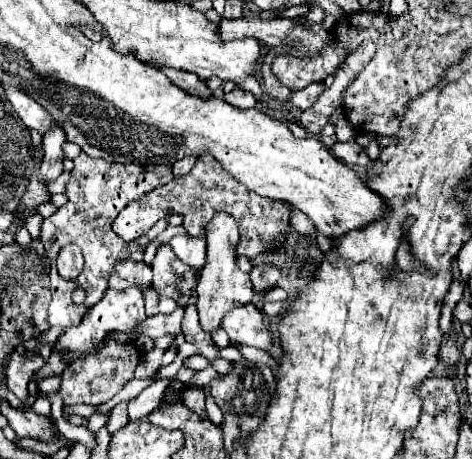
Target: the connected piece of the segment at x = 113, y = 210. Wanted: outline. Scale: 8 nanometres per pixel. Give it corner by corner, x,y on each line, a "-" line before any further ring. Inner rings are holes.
80,153
74,159
74,169
70,171
70,181
66,185
66,197
68,203
62,205
60,209
56,209
56,213
52,213
50,217
44,219
42,223
42,243
46,249
46,257
50,259
52,271
56,269
56,255
58,251
68,245
68,243
76,243
86,259
84,271
80,273
78,279
68,281
62,279
56,271
56,279
54,279
54,295
52,295
52,303
48,307
48,321
50,325
78,325
80,319
84,317
84,313
88,311
88,307
96,305
108,285
108,277
112,267
116,265
116,261
122,255
128,255
136,261
140,261
142,249
140,243
124,243
114,231
112,231
112,223
116,219
116,215
130,203
140,199
142,195
150,193
152,189
168,183
172,179
172,167
170,165
120,165
120,163
110,163
110,161
100,161
100,159
92,159
84,153
-
82,287
88,297
84,303
76,305
72,303
72,291

